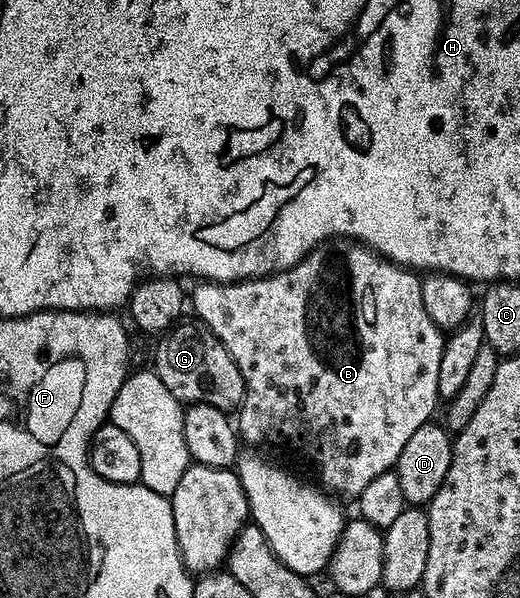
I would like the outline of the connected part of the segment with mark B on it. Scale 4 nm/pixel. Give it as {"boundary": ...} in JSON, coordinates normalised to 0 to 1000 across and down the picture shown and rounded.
{"boundary":[[[650,398],[623,406],[621,415],[596,418],[583,435],[533,458],[515,458],[510,465],[475,465],[467,472],[387,468],[373,478],[379,480],[367,485],[367,518],[379,523],[373,527],[383,537],[421,567],[429,582],[444,589],[444,602],[452,602],[467,629],[471,667],[463,671],[452,692],[462,737],[481,739],[487,744],[481,747],[487,749],[494,749],[500,739],[519,739],[525,746],[558,746],[560,751],[573,753],[583,764],[602,771],[602,779],[610,784],[608,804],[635,828],[650,834],[685,834],[698,816],[706,816],[706,809],[721,803],[721,796],[762,781],[767,756],[775,756],[783,736],[790,736],[792,726],[835,697],[833,691],[844,677],[844,602],[852,602],[858,560],[833,540],[829,528],[821,528],[821,515],[813,515],[810,465],[796,453],[762,445],[690,405]]]}

